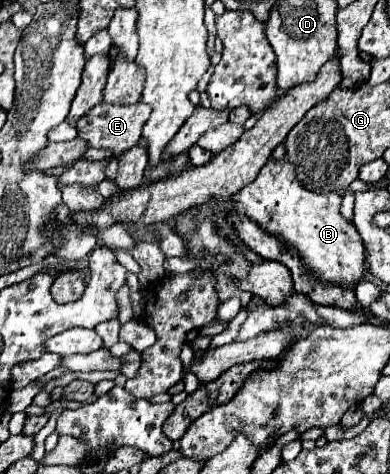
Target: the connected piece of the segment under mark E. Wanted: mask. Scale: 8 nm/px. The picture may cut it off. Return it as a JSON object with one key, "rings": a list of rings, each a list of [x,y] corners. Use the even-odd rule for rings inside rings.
{"rings":[[[100,102],[98,106],[88,110],[76,122],[76,130],[78,130],[78,136],[82,140],[86,140],[88,146],[92,146],[92,148],[110,148],[114,152],[114,156],[116,156],[116,154],[122,154],[124,150],[128,150],[128,148],[132,148],[132,146],[136,146],[140,142],[142,126],[146,124],[150,112],[152,112],[152,106],[148,106],[144,102],[136,102],[132,106]]]}

